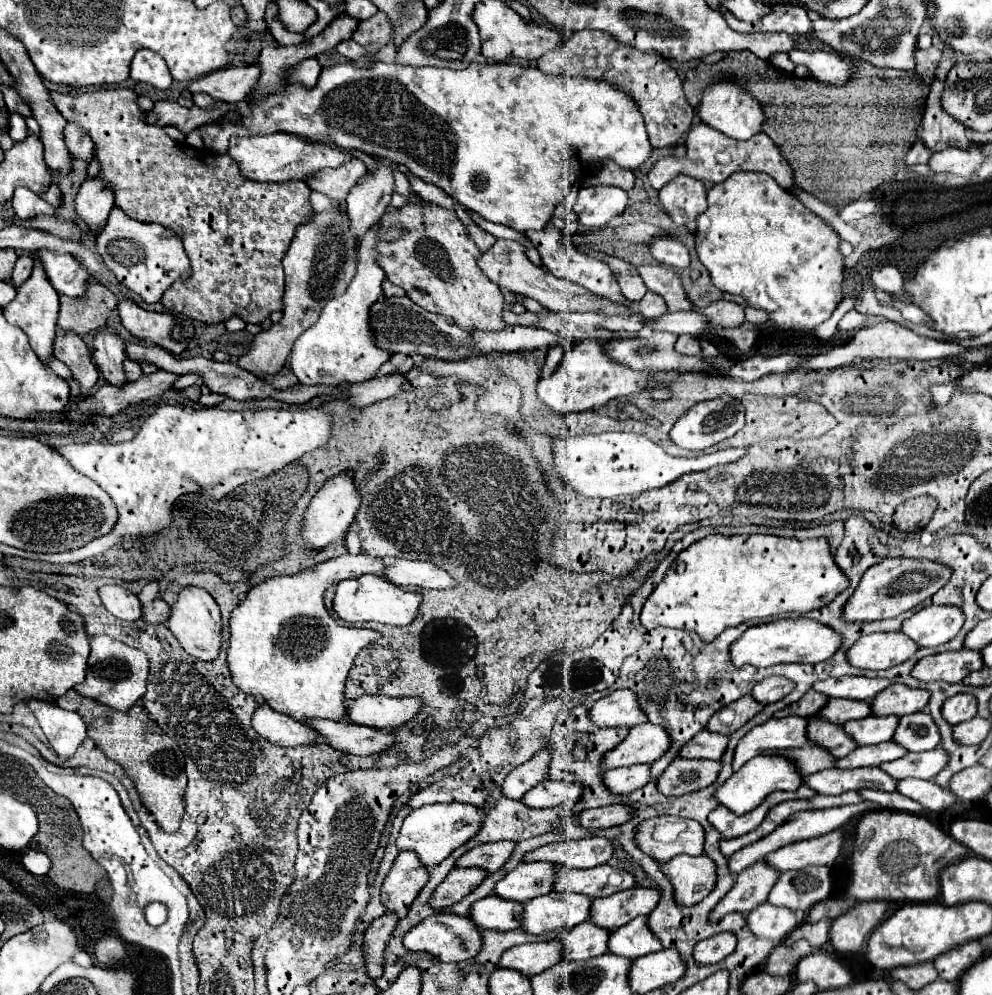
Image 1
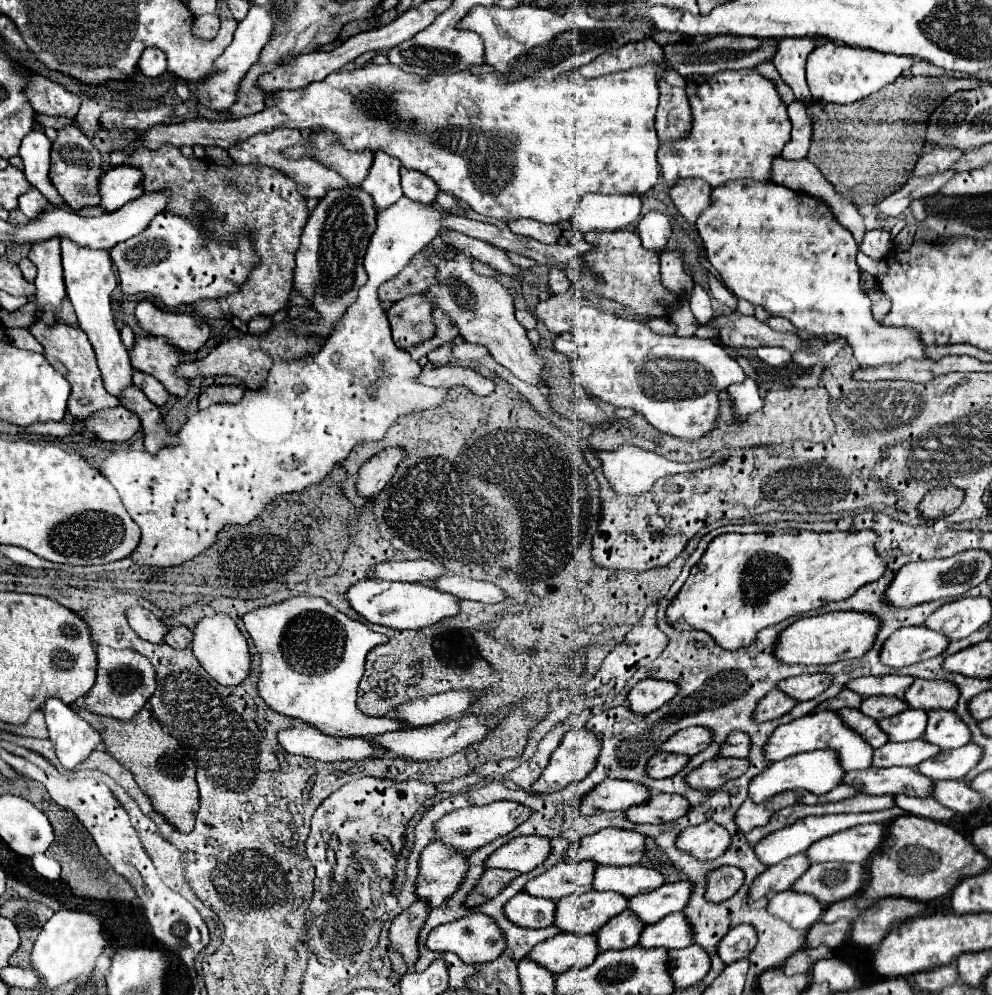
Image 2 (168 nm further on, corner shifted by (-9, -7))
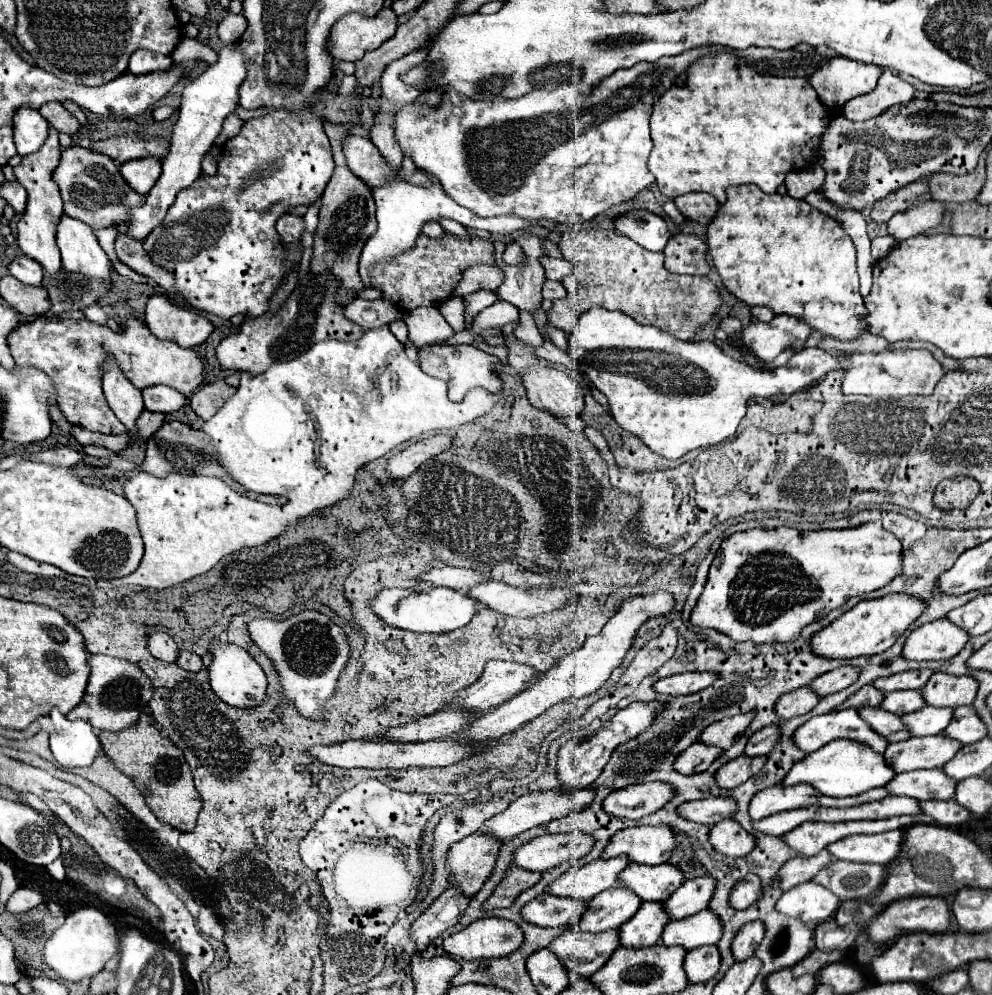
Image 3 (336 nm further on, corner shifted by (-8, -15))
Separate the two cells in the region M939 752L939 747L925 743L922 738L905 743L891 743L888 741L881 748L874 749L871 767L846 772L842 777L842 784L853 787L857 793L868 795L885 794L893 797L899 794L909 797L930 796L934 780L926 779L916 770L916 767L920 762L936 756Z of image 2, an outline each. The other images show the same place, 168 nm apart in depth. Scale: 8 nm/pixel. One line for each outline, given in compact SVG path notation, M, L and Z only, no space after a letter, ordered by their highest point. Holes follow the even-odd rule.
M922 738L907 741L905 743L886 742L881 748L873 751L871 767L912 767L916 768L920 762L936 756L940 752L939 747L925 743Z
M869 767L846 772L842 784L853 787L857 793L868 795L924 797L930 796L934 780L926 779L912 767Z

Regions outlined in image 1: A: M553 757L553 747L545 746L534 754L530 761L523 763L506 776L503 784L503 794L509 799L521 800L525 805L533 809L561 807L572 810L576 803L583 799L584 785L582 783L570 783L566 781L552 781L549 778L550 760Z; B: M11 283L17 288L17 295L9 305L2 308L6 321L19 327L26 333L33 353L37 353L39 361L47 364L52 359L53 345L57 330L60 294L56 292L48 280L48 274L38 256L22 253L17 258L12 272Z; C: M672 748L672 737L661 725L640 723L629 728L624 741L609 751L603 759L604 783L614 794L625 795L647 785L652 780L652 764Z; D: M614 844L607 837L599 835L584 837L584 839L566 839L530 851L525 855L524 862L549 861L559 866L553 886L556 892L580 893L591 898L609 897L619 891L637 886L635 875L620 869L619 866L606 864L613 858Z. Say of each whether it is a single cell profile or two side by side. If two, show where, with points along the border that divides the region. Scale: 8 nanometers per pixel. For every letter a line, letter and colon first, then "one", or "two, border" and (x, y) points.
A: two, border (548, 778), (533, 786), (521, 800)
B: two, border (33, 255), (31, 272), (27, 279), (17, 288)
C: two, border (651, 765), (649, 763), (630, 764), (609, 768), (605, 772)
D: two, border (605, 864), (597, 864), (590, 868), (559, 866)

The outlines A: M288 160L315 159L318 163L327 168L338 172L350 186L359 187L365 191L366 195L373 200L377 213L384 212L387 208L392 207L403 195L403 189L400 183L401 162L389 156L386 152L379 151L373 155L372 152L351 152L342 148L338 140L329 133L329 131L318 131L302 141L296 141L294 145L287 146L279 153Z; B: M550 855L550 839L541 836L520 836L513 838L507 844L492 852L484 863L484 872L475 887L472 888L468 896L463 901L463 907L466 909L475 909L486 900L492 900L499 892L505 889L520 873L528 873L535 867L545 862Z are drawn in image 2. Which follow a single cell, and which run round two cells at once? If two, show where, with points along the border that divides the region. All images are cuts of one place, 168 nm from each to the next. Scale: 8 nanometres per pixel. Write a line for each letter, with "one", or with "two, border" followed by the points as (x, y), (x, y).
A: two, border (374, 155), (372, 164), (360, 181), (359, 186)
B: two, border (484, 869), (506, 868), (520, 872)

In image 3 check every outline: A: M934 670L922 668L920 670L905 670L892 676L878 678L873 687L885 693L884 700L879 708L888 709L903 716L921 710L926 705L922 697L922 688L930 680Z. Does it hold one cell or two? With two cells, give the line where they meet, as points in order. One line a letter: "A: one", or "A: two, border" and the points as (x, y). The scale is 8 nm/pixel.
A: two, border (920, 691), (918, 689), (897, 689), (885, 694)

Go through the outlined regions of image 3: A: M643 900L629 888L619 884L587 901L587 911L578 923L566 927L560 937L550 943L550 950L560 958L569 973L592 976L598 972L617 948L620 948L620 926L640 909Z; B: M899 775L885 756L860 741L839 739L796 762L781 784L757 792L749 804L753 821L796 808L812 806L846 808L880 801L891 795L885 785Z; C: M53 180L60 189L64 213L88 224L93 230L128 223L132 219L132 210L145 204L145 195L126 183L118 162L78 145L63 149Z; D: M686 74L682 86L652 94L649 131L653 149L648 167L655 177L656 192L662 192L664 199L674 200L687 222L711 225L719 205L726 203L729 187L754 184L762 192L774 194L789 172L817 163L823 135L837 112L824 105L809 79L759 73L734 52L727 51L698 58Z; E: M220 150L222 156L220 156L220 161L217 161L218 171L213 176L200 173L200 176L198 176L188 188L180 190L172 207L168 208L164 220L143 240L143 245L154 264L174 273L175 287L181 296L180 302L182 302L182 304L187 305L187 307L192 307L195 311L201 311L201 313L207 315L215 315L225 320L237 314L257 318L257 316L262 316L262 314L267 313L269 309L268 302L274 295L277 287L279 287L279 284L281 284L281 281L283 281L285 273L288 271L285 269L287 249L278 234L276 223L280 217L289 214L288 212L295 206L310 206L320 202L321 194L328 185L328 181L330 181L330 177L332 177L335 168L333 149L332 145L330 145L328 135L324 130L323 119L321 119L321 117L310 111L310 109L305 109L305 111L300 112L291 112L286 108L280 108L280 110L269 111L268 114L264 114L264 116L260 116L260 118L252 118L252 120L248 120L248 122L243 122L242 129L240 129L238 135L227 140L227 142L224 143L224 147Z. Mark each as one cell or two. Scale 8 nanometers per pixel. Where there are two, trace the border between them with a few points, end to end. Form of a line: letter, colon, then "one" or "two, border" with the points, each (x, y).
A: two, border (575, 924), (581, 929), (592, 932), (611, 928), (618, 929)
B: two, border (781, 783), (809, 783), (817, 791), (830, 796), (856, 795), (873, 787), (884, 787)
C: one
D: two, border (673, 199), (678, 195), (691, 191), (704, 191), (710, 194), (719, 204)
E: one

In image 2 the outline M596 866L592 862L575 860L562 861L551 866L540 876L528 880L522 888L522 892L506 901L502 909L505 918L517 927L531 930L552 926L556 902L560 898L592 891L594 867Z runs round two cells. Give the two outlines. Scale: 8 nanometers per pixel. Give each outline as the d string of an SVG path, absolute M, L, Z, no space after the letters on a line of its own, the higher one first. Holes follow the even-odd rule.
M567 860L555 864L532 880L528 880L522 892L557 902L564 896L592 891L595 863Z
M519 892L503 906L502 912L510 923L531 930L552 926L556 903L552 900Z

